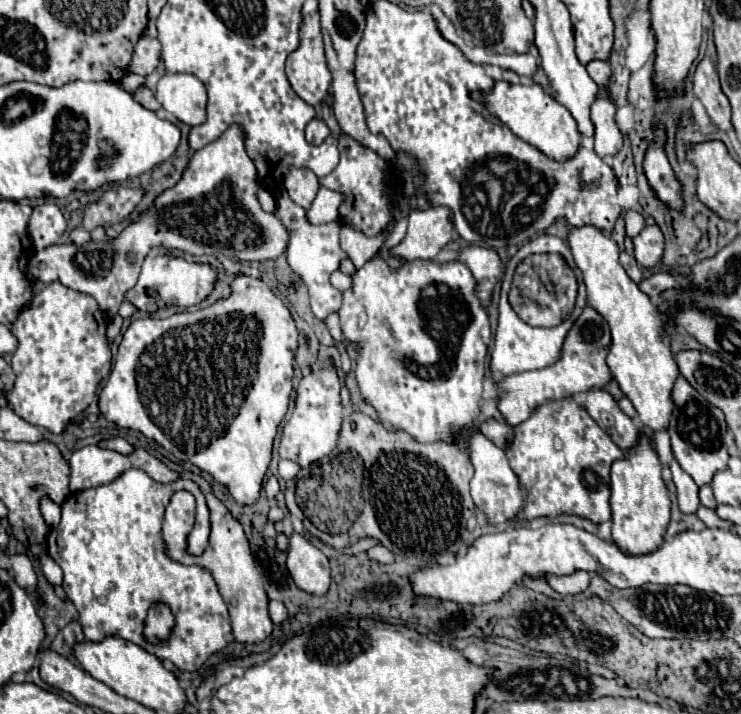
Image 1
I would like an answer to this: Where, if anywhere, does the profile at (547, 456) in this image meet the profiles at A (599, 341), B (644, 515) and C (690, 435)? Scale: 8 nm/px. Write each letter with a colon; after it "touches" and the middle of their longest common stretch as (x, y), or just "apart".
A: touches (541, 405)
B: touches (610, 484)
C: apart

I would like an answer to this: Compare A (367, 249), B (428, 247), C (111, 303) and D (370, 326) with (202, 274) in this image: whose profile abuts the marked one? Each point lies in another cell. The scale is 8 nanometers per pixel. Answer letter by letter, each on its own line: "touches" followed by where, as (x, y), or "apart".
A: apart
B: apart
C: touches (138, 276)
D: apart

